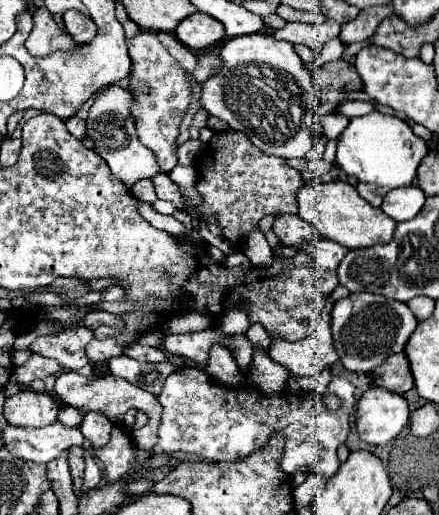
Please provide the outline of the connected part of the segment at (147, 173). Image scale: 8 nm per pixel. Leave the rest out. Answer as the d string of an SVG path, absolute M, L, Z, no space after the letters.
M110 86L100 90L100 94L102 96L94 102L90 116L86 120L86 132L88 132L88 138L96 142L94 150L106 160L112 174L120 178L128 190L132 190L134 182L142 178L154 178L162 170L156 162L154 152L140 144L136 128L134 128L134 120L130 120L130 104L132 104L130 90L120 86Z

